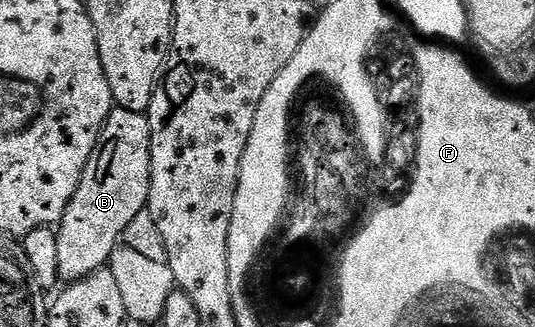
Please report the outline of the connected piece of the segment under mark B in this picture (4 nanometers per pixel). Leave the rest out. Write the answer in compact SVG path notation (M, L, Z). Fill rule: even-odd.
M113 108L96 140L96 150L84 168L82 179L62 215L56 229L58 239L58 275L60 281L71 283L89 277L94 271L105 268L112 252L121 244L126 227L139 212L147 210L150 183L152 182L152 136L147 116L134 111Z

